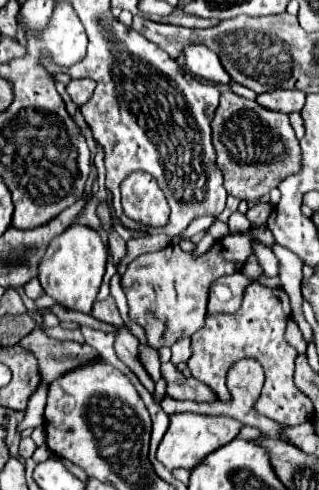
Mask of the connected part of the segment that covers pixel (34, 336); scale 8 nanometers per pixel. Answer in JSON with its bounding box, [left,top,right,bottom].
[18,328,98,384]

